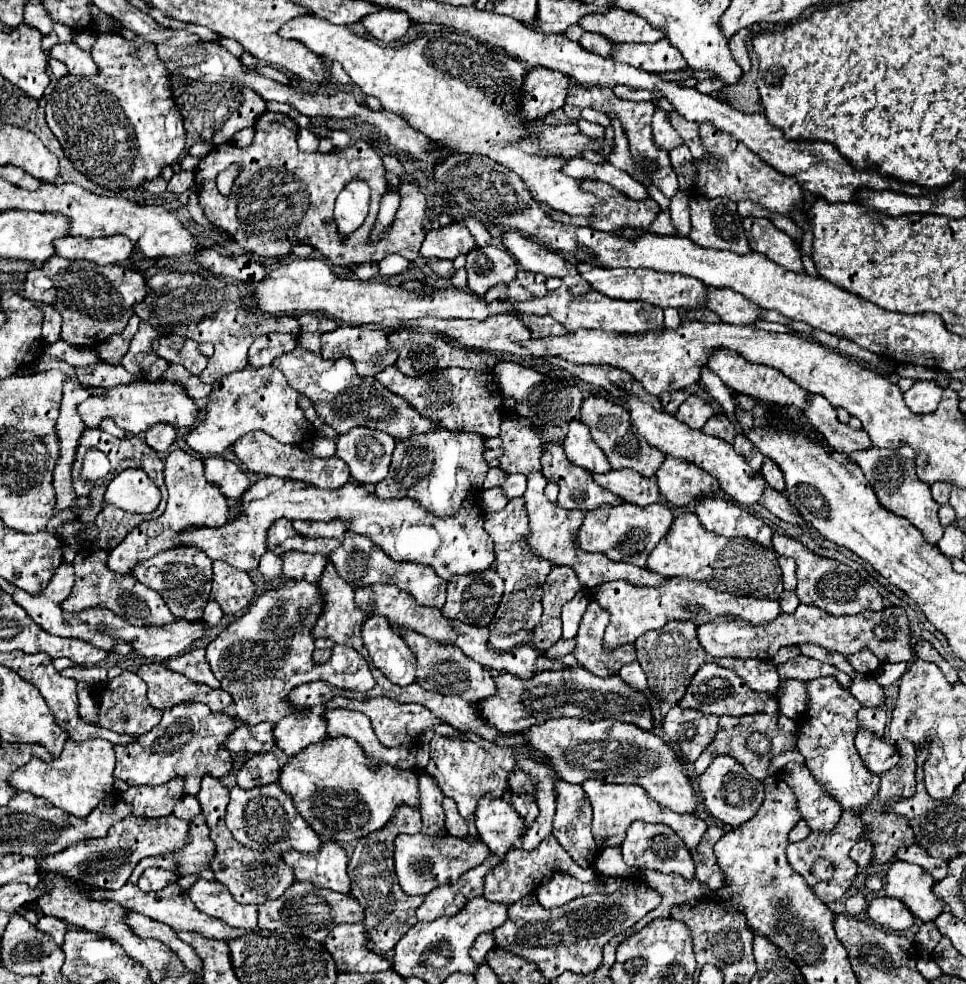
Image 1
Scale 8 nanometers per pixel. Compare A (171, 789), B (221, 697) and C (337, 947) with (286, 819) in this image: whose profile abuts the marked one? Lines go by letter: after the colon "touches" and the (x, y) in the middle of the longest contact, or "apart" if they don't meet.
A: apart
B: apart
C: apart

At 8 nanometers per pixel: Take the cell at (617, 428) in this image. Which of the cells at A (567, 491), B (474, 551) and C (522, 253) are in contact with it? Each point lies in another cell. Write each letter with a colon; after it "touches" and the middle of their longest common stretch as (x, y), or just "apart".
A: apart
B: apart
C: apart

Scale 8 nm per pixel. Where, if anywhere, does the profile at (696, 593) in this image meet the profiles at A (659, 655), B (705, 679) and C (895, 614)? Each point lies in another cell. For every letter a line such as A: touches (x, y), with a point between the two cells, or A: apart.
A: touches (667, 623)
B: apart
C: touches (741, 619)

